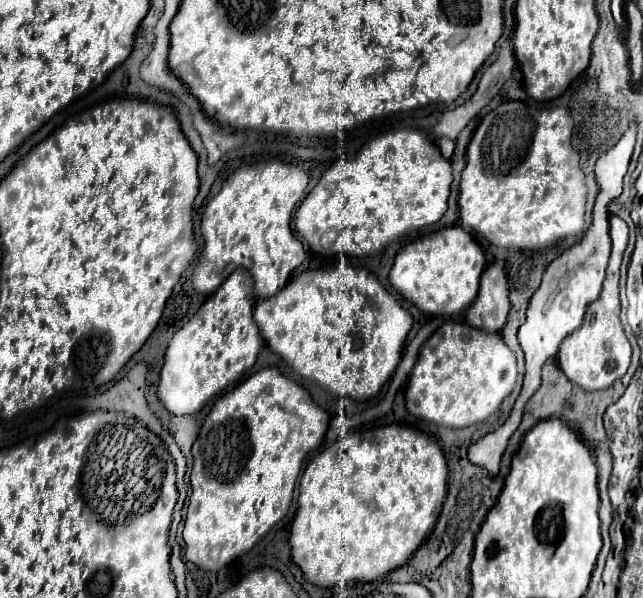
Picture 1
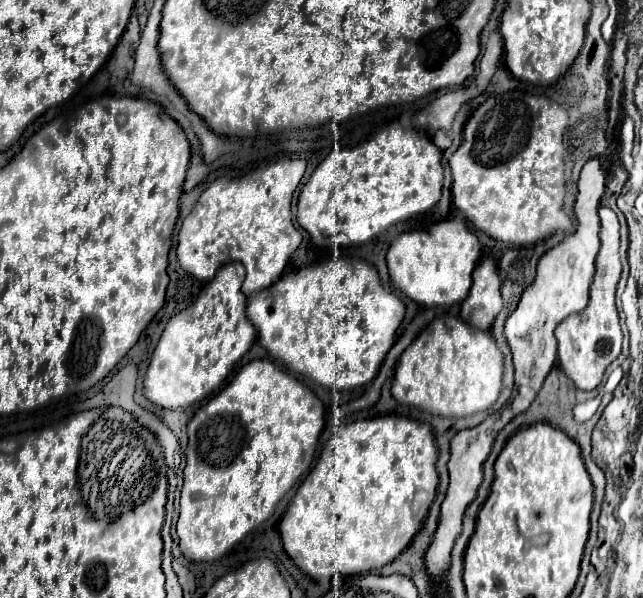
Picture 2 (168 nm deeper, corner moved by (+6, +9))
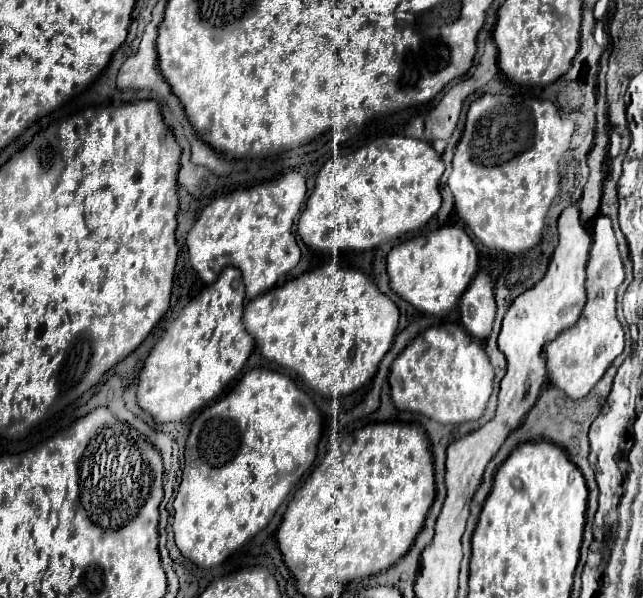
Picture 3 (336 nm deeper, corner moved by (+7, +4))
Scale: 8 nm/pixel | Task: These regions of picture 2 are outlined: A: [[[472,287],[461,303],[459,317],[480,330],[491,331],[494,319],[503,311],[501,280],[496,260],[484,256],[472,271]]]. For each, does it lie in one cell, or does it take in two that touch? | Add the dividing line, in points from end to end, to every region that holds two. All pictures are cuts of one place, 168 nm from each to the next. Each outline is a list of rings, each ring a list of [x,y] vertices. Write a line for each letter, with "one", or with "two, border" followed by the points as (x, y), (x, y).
A: one

